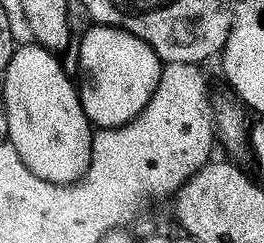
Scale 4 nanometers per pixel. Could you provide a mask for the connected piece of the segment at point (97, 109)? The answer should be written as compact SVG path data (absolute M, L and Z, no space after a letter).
M95 24L78 37L79 72L87 80L79 80L79 101L87 120L96 129L116 128L127 124L153 98L161 78L163 64L159 55L141 38L112 24Z

